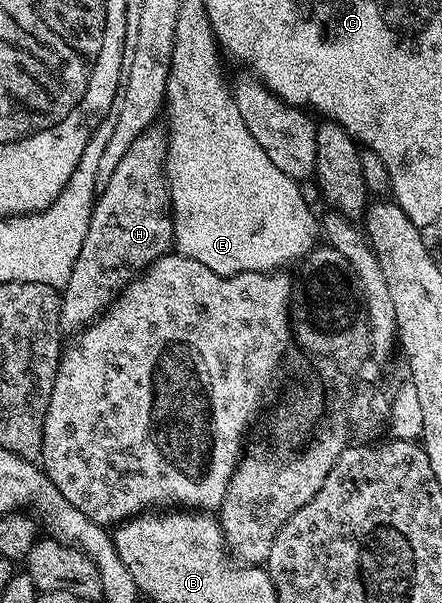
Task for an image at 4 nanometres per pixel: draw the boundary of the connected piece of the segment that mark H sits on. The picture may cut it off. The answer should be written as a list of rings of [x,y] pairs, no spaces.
[[[157,127],[145,128],[143,134],[131,142],[131,150],[127,150],[123,162],[115,166],[115,174],[104,181],[96,197],[78,260],[71,271],[70,281],[60,293],[62,333],[76,334],[92,324],[138,274],[174,247],[173,205],[169,202],[169,183],[165,181],[165,155],[169,149],[169,138],[164,127]]]

